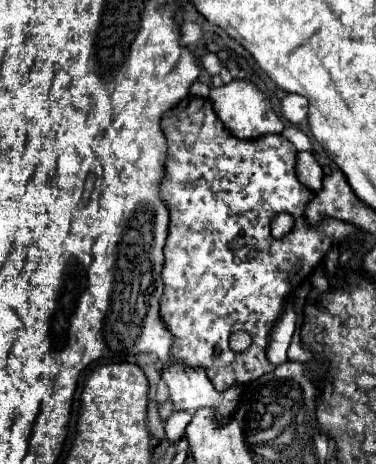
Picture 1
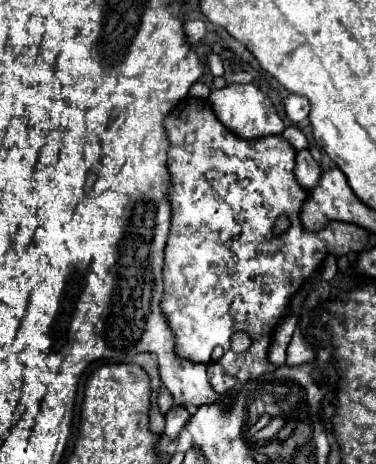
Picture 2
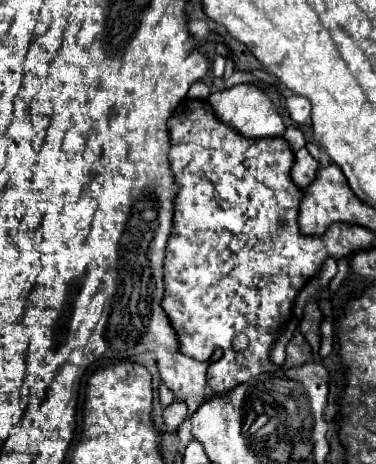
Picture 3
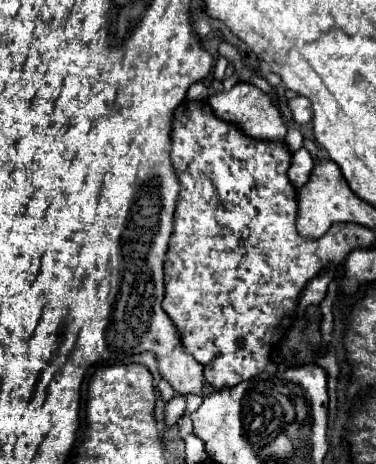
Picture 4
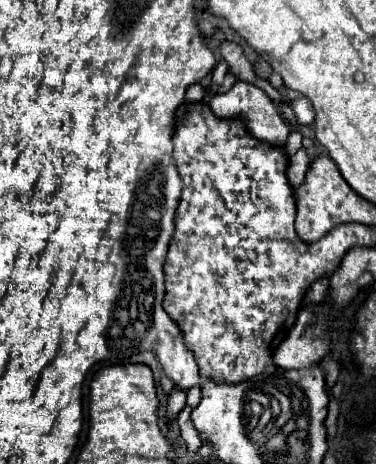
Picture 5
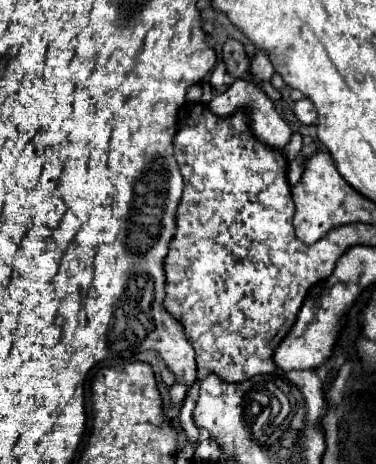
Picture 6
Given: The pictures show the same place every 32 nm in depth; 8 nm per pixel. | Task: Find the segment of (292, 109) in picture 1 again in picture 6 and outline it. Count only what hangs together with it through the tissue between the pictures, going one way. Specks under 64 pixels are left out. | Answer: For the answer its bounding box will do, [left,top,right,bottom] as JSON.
[294,98,316,124]

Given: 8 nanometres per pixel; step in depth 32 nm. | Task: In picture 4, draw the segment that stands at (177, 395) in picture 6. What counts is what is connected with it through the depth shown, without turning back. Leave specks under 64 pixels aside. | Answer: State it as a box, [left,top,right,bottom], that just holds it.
[164,396,186,426]

